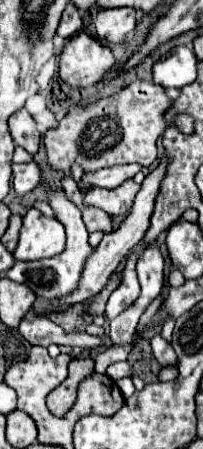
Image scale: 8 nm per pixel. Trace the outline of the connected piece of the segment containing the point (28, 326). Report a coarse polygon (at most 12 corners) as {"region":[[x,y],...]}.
{"region":[[29,313],[19,333],[31,345],[79,345],[85,356],[111,345],[87,333],[67,333],[49,317]]}

